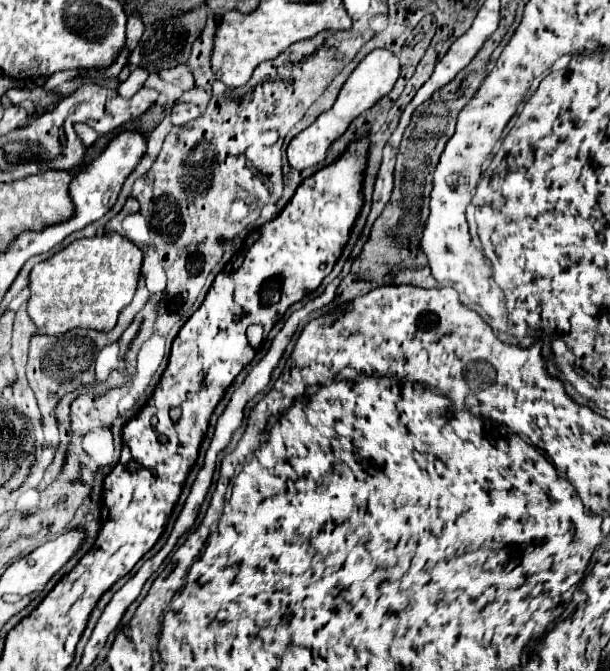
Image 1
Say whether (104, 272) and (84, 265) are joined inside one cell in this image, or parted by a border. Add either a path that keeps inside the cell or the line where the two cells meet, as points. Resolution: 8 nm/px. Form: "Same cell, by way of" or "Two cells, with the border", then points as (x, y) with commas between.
Same cell, by way of (93, 272)

